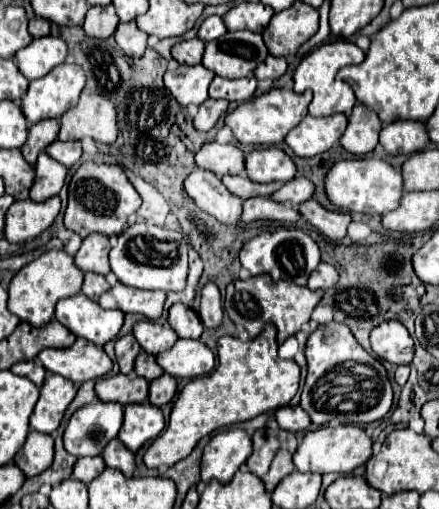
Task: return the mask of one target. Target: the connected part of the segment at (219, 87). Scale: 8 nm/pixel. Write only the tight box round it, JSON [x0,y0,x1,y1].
[209,77,257,103]

